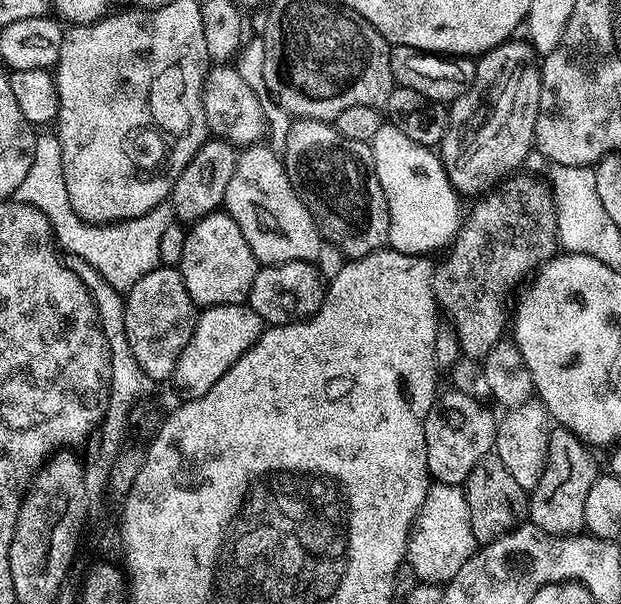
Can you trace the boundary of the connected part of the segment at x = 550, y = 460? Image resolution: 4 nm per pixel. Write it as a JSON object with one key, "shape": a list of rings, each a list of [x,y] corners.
{"shape":[[[553,427],[548,433],[548,449],[545,466],[538,484],[530,491],[526,500],[526,516],[538,530],[546,530],[546,534],[555,536],[575,536],[585,531],[586,494],[590,494],[590,486],[594,486],[598,475],[596,460],[592,457],[593,449],[579,440],[569,428]]]}

